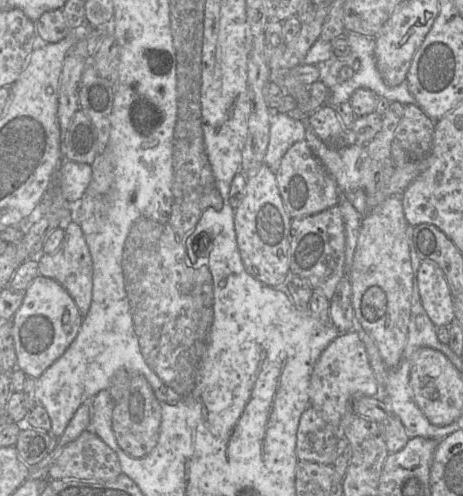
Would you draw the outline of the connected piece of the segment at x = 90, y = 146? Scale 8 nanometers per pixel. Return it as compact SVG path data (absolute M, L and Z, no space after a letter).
M78 109L61 143L64 160L91 165L97 157L95 129L87 115Z

